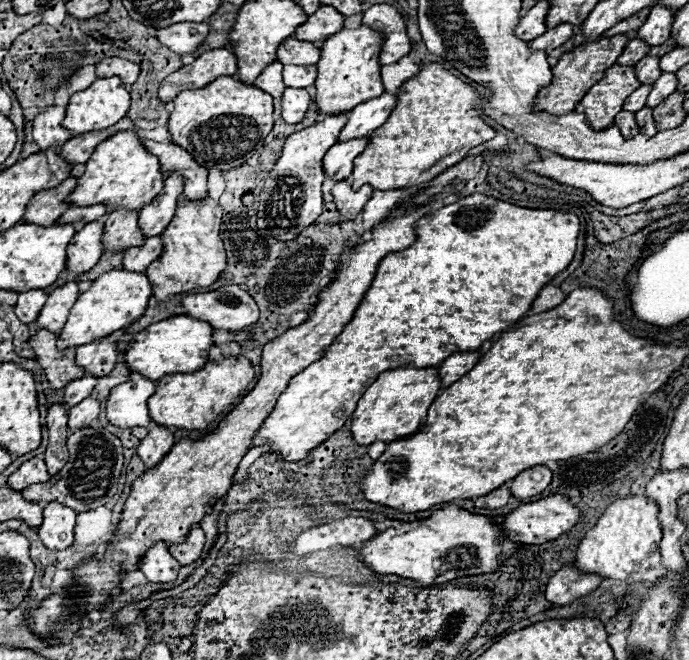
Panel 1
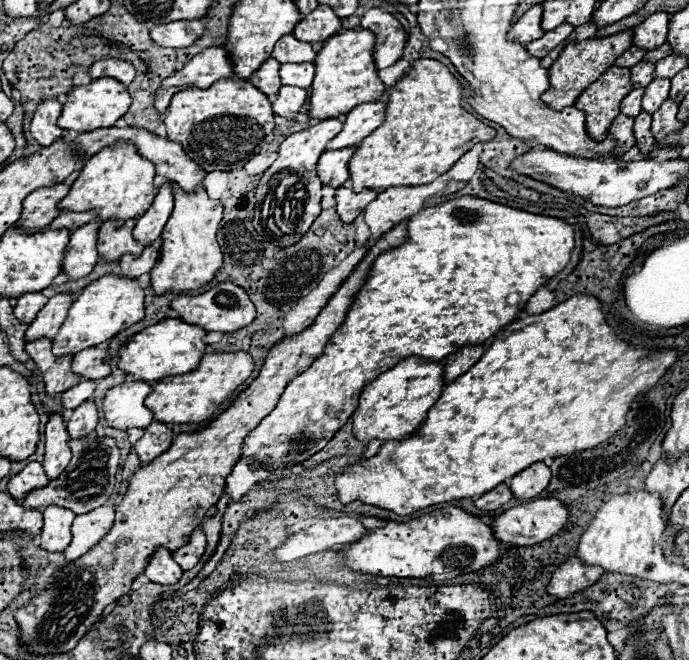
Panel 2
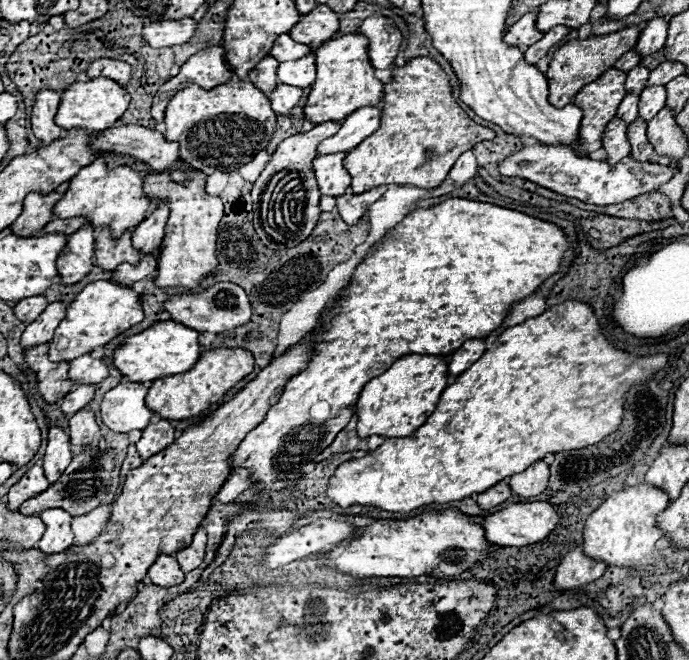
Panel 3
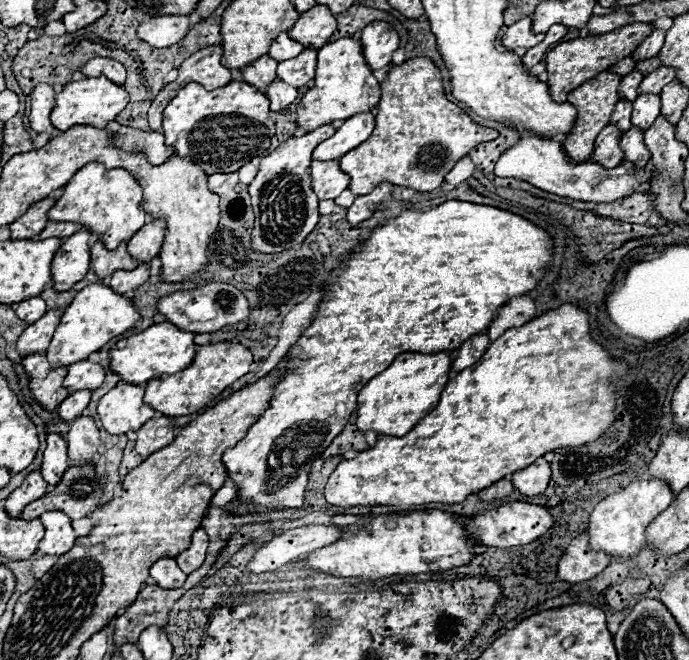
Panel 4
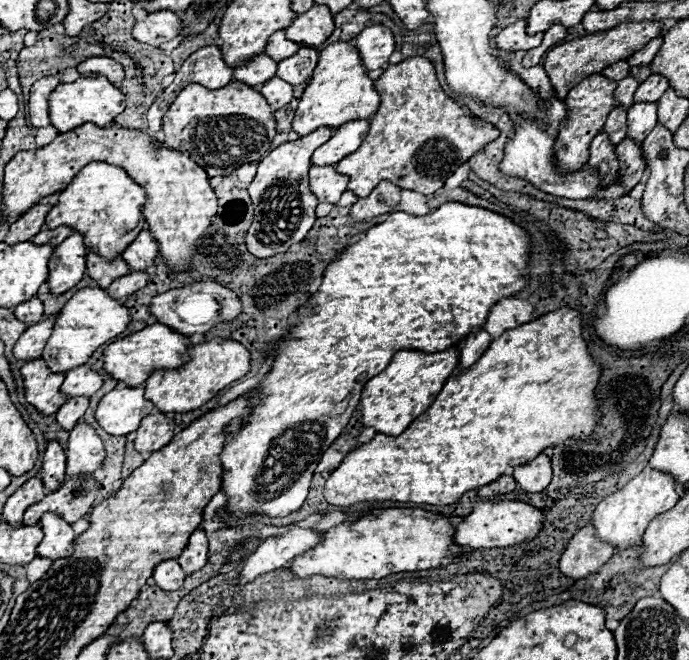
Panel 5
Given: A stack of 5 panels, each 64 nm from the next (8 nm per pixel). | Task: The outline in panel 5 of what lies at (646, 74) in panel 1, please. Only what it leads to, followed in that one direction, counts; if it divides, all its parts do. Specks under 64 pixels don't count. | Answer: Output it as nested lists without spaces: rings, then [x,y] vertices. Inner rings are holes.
[[[626,76],[624,80],[618,82],[616,90],[614,90],[614,104],[622,106],[624,110],[628,110],[634,104],[634,92],[638,88],[638,82],[630,76]]]

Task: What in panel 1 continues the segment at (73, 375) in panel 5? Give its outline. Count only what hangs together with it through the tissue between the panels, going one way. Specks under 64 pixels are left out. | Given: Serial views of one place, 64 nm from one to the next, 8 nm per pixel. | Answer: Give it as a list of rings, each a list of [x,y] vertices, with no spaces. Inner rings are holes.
[[[110,338],[96,340],[92,344],[84,344],[76,348],[76,366],[80,366],[86,374],[106,376],[116,364],[116,344]]]

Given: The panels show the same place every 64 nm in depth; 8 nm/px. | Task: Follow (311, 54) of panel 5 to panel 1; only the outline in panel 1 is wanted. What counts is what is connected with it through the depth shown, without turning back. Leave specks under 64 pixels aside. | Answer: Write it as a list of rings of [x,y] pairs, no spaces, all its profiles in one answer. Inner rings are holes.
[[[284,66],[282,78],[290,88],[310,88],[316,80],[316,66]]]

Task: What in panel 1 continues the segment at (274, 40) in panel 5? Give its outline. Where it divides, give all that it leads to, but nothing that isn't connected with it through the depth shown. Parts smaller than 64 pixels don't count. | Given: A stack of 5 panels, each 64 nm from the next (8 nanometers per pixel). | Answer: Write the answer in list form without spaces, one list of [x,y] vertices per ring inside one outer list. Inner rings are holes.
[[[290,36],[278,46],[276,58],[282,64],[300,64],[300,66],[316,64],[320,58],[320,48],[316,48],[312,42],[302,42]]]

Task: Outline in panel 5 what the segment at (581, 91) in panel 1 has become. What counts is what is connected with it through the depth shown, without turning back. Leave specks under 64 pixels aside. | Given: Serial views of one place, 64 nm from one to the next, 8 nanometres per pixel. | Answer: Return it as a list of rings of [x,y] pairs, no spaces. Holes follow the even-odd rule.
[[[642,20],[642,22],[622,22],[610,30],[598,32],[598,34],[586,34],[582,38],[576,38],[572,42],[566,42],[562,46],[556,46],[548,52],[546,60],[544,60],[544,68],[550,76],[550,82],[558,94],[560,100],[566,98],[566,94],[586,76],[598,74],[604,68],[608,68],[610,64],[616,64],[620,60],[626,60],[628,56],[632,56],[634,52],[642,50],[652,38],[662,36],[664,30],[660,26],[658,20]]]

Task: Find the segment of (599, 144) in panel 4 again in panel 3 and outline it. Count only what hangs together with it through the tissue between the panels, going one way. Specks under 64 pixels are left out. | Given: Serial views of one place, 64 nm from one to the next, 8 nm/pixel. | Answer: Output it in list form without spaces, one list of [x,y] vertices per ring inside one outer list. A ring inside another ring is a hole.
[[[614,118],[612,122],[608,122],[602,134],[602,150],[606,150],[608,164],[618,164],[618,160],[630,154],[626,140],[626,124],[622,120]]]

